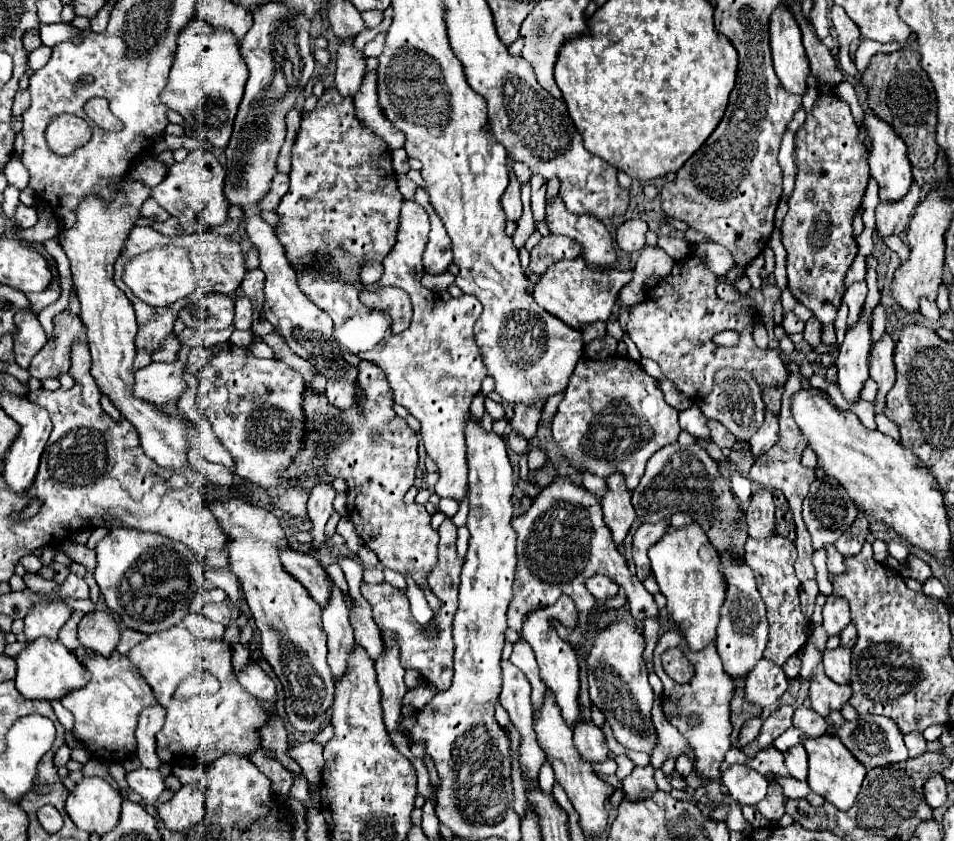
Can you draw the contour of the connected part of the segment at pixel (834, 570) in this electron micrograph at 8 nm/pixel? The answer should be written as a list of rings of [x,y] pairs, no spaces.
[[[828,545],[826,547],[826,555],[828,555],[828,571],[832,575],[842,573],[842,569],[844,569],[844,557],[838,553],[838,549],[834,545]]]

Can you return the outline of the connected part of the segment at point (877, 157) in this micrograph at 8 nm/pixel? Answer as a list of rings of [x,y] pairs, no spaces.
[[[864,113],[860,129],[866,133],[866,141],[870,143],[866,147],[866,161],[870,167],[870,175],[878,181],[880,187],[880,199],[898,199],[902,195],[908,193],[908,187],[912,183],[912,165],[908,161],[906,155],[906,145],[902,141],[902,137],[898,137],[898,133],[886,125],[886,121],[882,121],[880,117],[876,117],[876,113]]]

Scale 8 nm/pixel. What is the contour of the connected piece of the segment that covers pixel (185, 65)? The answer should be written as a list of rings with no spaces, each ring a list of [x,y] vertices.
[[[194,17],[190,25],[178,35],[176,61],[170,71],[170,81],[162,93],[162,101],[178,111],[194,131],[204,133],[214,147],[226,149],[232,137],[234,117],[244,93],[246,63],[242,61],[238,41],[224,29],[210,29],[204,21]]]

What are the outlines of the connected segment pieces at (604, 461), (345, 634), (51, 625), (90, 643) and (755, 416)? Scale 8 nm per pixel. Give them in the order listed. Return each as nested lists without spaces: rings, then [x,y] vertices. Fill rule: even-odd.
[[[580,359],[570,377],[570,385],[566,387],[564,399],[560,401],[558,411],[552,419],[552,435],[558,447],[562,449],[566,463],[578,473],[588,471],[592,475],[596,473],[602,479],[610,477],[612,473],[622,473],[626,479],[626,487],[632,493],[642,479],[650,455],[670,443],[676,443],[682,431],[678,425],[678,415],[680,411],[664,401],[662,391],[656,387],[656,379],[644,373],[644,369],[636,367],[632,361],[604,359],[590,363],[588,359]]]
[[[334,587],[326,609],[322,609],[322,623],[328,633],[328,665],[334,681],[340,681],[348,671],[348,657],[356,641],[348,619],[348,609],[342,605],[342,593],[338,587]]]
[[[40,601],[38,605],[32,605],[24,617],[24,635],[28,641],[38,637],[56,639],[70,615],[72,609],[64,601]]]
[[[92,611],[78,623],[78,639],[86,649],[92,649],[104,657],[110,657],[118,643],[118,623],[110,613]]]
[[[734,369],[718,371],[712,393],[708,397],[704,397],[698,405],[706,417],[718,419],[738,441],[750,441],[750,437],[764,423],[762,391],[758,389],[756,381],[746,371],[734,371]]]

